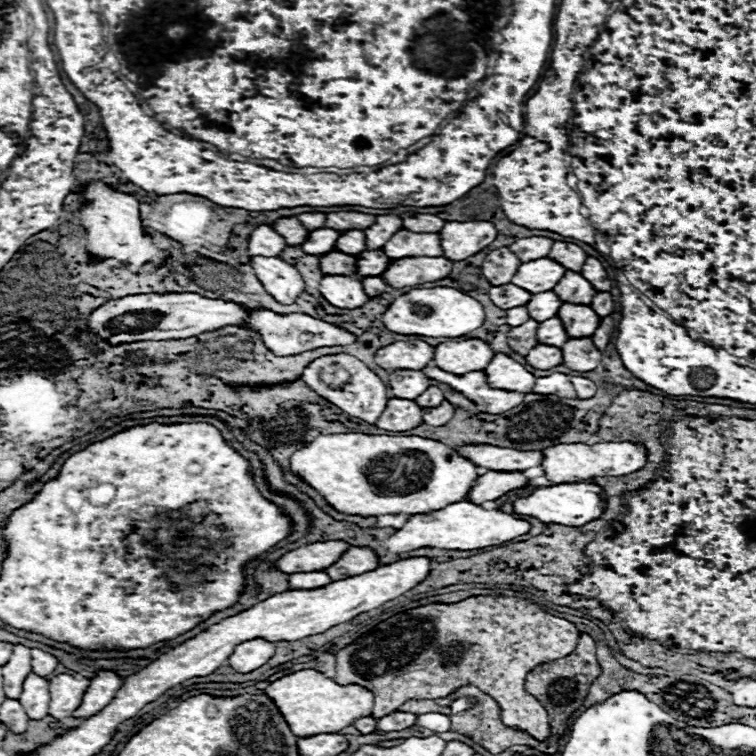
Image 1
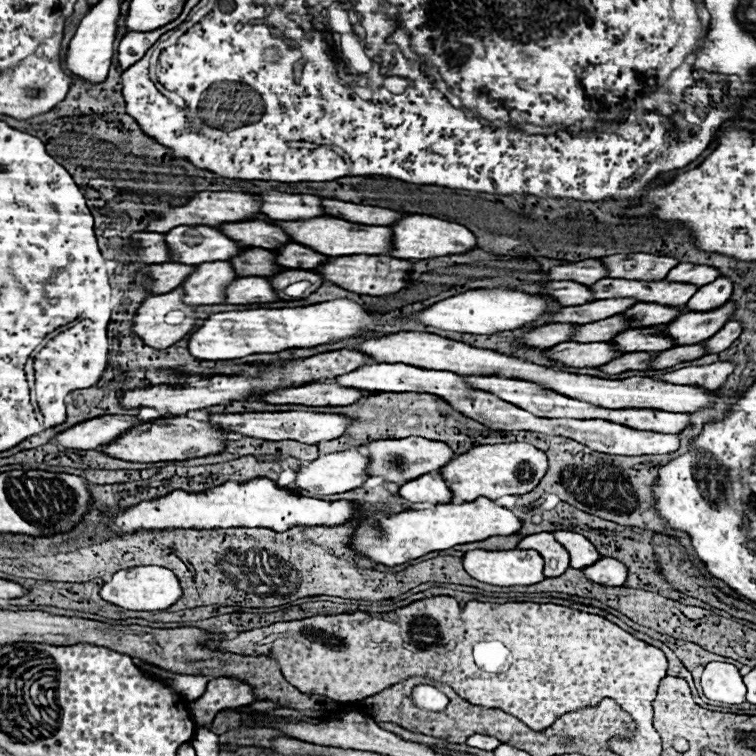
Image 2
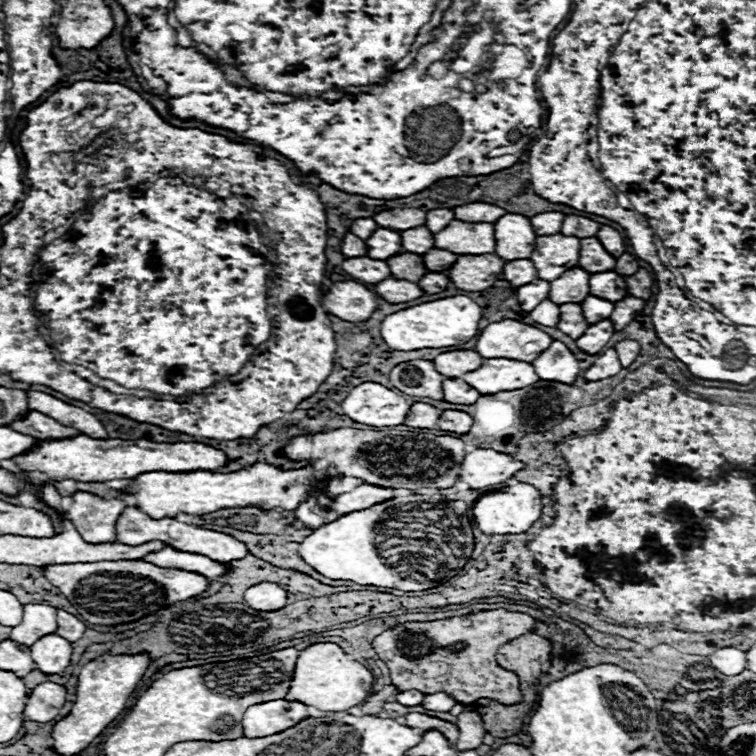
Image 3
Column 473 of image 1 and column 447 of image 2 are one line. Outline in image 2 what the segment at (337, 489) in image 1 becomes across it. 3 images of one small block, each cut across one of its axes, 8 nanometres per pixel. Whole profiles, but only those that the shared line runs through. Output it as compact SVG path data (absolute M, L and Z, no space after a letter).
M526 442L510 444L482 444L474 446L464 454L452 458L438 472L448 484L452 496L460 502L472 502L480 496L496 500L506 494L526 494L538 486L540 478L548 468L548 458L544 452Z

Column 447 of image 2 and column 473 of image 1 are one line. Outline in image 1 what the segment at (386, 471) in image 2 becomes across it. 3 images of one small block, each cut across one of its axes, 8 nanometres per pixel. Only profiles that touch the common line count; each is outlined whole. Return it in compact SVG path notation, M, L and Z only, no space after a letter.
M492 444L458 446L456 452L460 456L466 456L466 460L478 464L480 468L498 472L522 472L542 462L542 452L538 450L512 450L512 448L498 448Z

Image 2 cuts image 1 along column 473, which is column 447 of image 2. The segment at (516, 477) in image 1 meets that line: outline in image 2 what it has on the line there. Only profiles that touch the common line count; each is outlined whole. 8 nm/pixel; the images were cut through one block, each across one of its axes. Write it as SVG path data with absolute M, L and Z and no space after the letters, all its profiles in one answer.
M426 474L418 480L410 480L404 486L400 486L398 494L410 502L446 504L452 500L452 492L440 474Z

